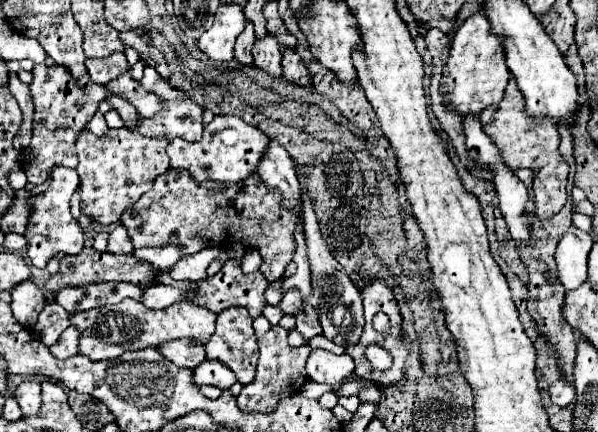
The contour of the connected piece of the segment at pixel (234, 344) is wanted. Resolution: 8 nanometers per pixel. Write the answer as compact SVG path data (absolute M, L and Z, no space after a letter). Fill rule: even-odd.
M228 307L226 311L218 313L216 331L212 333L210 341L206 343L206 359L218 359L224 365L228 365L236 373L236 379L242 385L248 385L250 381L254 381L258 345L256 345L256 337L254 337L254 329L252 329L252 317L248 315L246 307ZM238 317L242 317L242 319L238 319Z

